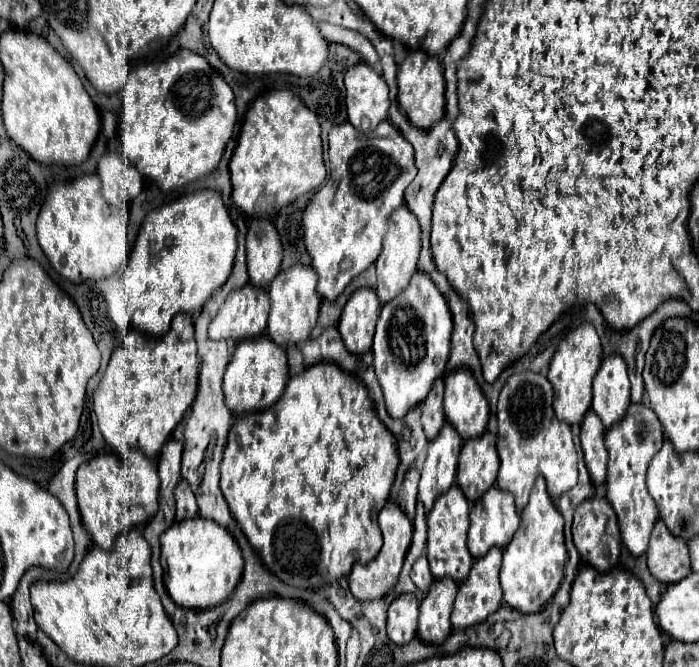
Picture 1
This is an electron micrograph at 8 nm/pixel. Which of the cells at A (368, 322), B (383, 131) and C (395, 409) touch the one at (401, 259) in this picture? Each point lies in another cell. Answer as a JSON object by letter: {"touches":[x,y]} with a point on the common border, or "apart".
{"A":{"touches":[378,297]},"B":{"touches":[385,232]},"C":{"touches":[403,290]}}

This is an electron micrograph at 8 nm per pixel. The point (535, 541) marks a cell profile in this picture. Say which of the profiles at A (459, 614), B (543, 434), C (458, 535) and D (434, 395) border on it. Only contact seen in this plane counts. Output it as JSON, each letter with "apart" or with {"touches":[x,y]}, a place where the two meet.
{"A":{"touches":[499,577]},"B":{"touches":[532,487]},"C":"apart","D":"apart"}

